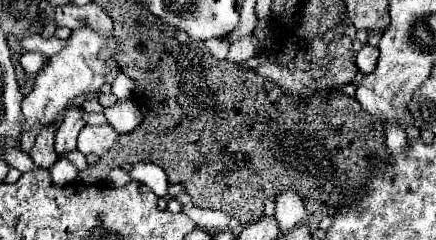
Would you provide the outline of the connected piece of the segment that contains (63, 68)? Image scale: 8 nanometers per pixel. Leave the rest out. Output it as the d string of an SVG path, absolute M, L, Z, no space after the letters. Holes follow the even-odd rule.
M82 26L78 30L72 32L72 36L68 38L64 50L60 50L56 56L52 56L48 60L48 64L40 70L40 74L36 76L36 84L34 90L24 98L24 130L28 130L32 126L32 122L36 122L36 118L40 118L40 122L50 124L58 112L62 112L66 108L66 104L78 96L86 96L86 94L98 94L102 90L102 86L106 82L112 84L112 80L120 74L120 66L118 66L118 58L116 52L120 50L116 40L104 40L98 32L94 32L88 26ZM104 48L112 48L114 54L110 58L100 58L100 52Z

